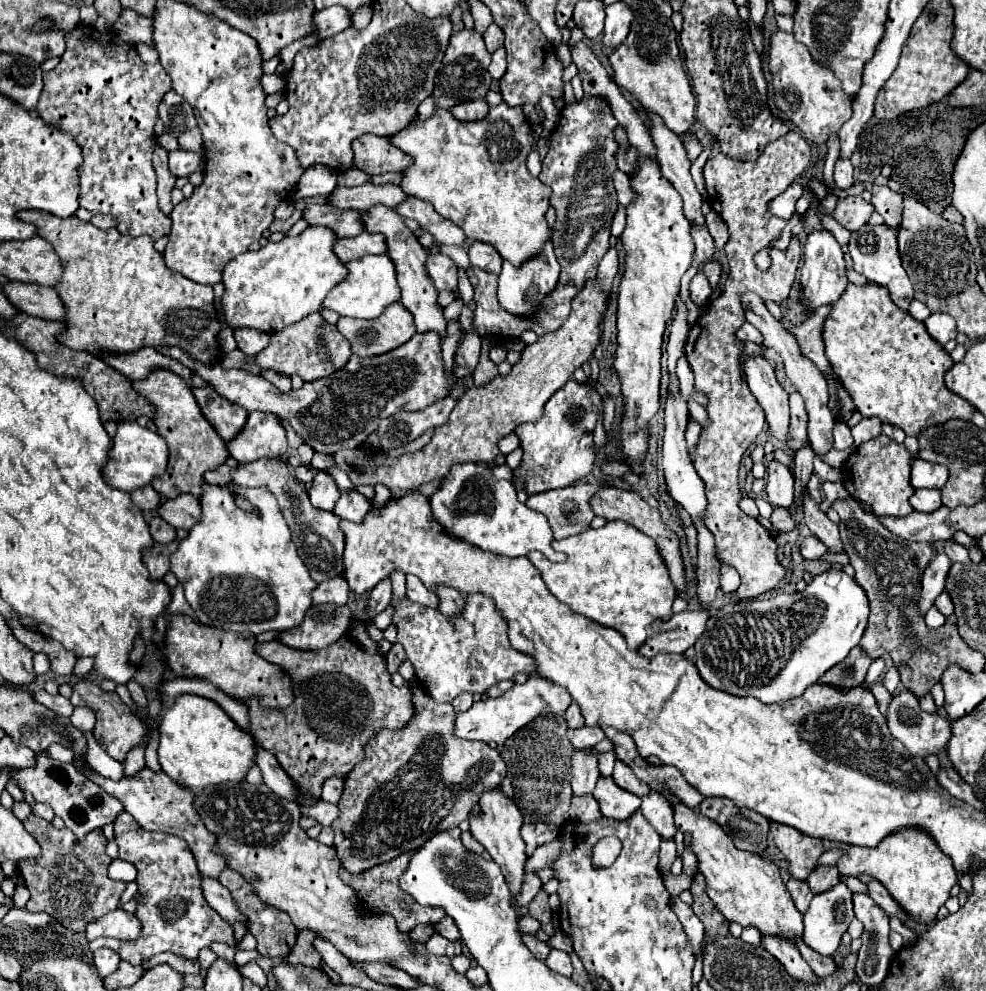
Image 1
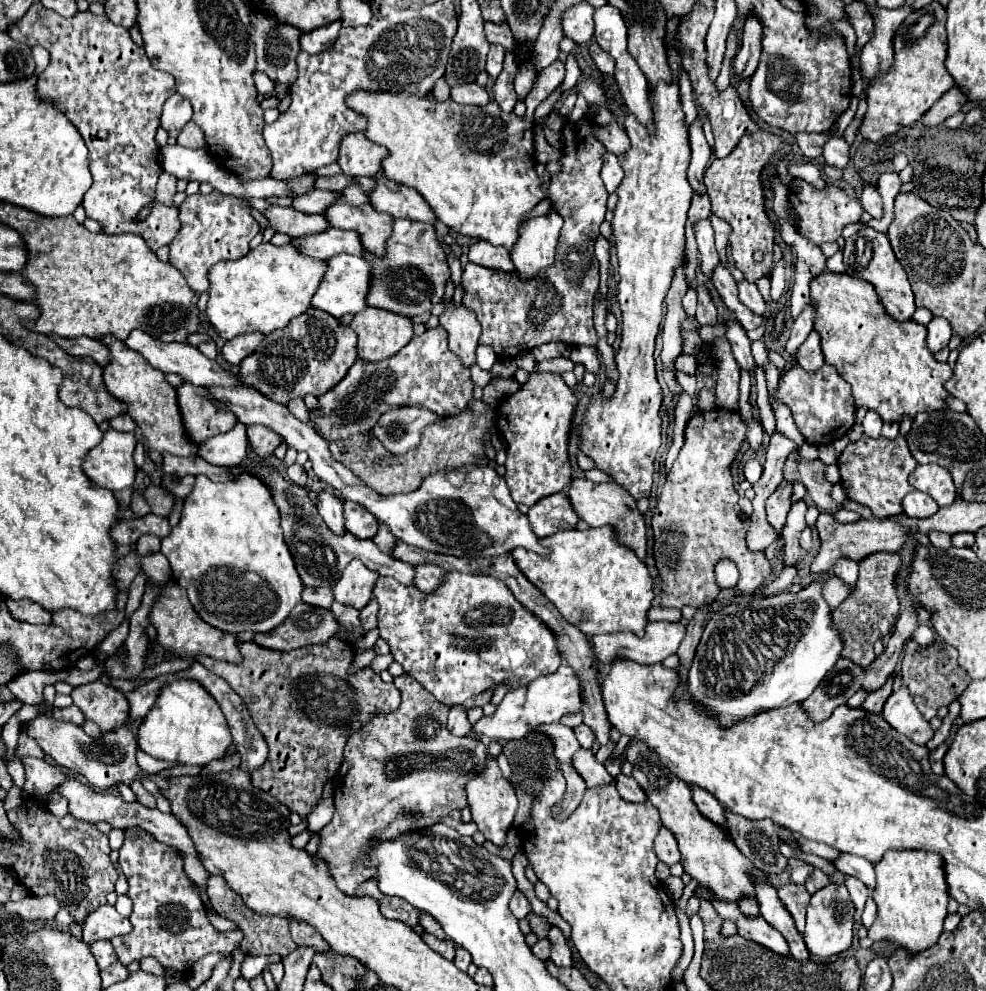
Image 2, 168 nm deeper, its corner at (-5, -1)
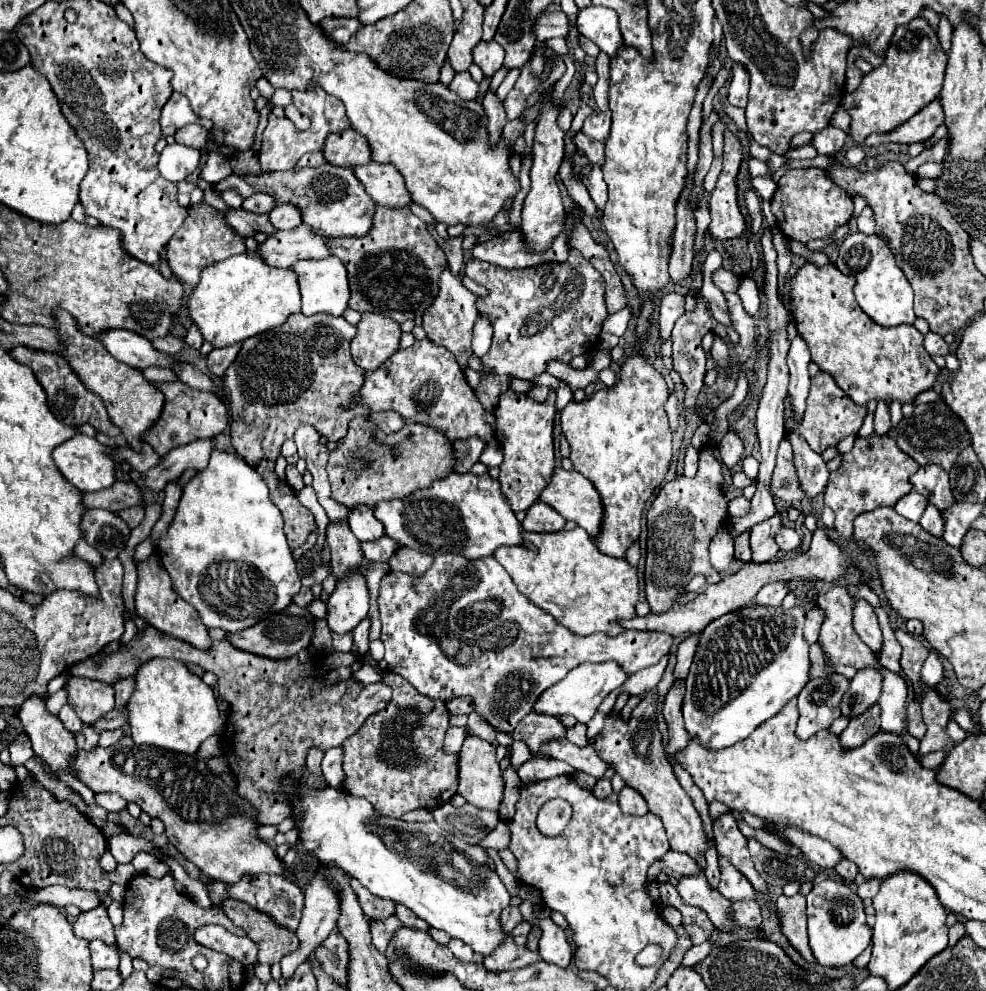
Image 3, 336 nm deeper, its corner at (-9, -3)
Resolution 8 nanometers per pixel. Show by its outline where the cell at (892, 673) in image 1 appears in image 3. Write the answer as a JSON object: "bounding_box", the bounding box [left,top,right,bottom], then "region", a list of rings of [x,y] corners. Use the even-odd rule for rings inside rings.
{"bounding_box":[840,706,880,748],"region":[[[872,706],[862,716],[852,718],[848,728],[840,734],[840,744],[844,748],[858,748],[858,746],[862,746],[870,736],[880,732],[878,720],[880,720],[880,708],[878,706]]]}

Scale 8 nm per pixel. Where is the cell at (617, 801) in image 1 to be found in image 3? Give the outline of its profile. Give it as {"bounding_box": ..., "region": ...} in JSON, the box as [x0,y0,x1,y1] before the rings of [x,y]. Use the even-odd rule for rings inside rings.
{"bounding_box":[538,740,606,778],"region":[[[550,740],[550,744],[542,744],[538,750],[538,756],[550,756],[556,760],[564,760],[576,770],[582,770],[586,774],[592,774],[594,778],[602,778],[606,772],[606,764],[600,760],[600,756],[594,752],[590,744],[584,748],[578,748],[576,744],[570,744],[568,740]]]}

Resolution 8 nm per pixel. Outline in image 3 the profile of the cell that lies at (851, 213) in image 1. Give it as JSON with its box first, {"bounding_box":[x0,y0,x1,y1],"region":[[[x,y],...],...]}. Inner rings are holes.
{"bounding_box":[772,168,852,244],"region":[[[798,168],[786,172],[772,196],[772,214],[776,216],[780,232],[786,238],[798,240],[802,244],[832,234],[838,226],[850,220],[852,210],[852,198],[842,188],[838,188],[822,168]]]}

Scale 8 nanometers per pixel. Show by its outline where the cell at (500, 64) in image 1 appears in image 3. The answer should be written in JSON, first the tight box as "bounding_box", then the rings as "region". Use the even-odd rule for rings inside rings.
{"bounding_box":[472,40,504,78],"region":[[[494,40],[476,44],[472,56],[474,56],[474,64],[478,64],[482,68],[486,78],[490,78],[504,62],[504,52],[502,52],[502,48],[498,48],[498,44]]]}

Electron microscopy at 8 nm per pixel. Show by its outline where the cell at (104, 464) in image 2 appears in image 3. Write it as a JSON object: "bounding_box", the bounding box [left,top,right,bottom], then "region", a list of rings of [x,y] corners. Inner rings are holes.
{"bounding_box":[54,434,116,492],"region":[[[84,434],[72,436],[54,448],[54,464],[58,472],[62,472],[62,476],[80,492],[110,488],[116,480],[116,464],[108,456],[108,446]]]}

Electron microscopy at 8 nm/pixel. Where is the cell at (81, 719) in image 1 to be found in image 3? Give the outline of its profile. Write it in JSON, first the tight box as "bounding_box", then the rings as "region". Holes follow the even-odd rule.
{"bounding_box":[100,728,126,748],"region":[[[118,728],[118,730],[106,730],[106,732],[102,732],[100,734],[100,746],[102,748],[108,748],[108,746],[114,746],[122,736],[126,734],[126,730],[124,728]]]}

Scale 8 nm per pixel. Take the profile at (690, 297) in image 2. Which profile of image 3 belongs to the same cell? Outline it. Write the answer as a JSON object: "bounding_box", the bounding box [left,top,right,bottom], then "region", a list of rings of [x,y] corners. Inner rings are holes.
{"bounding_box":[658,292,684,340],"region":[[[676,292],[664,294],[660,298],[658,312],[660,312],[660,318],[658,318],[660,336],[662,336],[662,340],[666,340],[666,338],[670,338],[670,332],[674,328],[674,322],[684,314],[684,296],[680,296]]]}

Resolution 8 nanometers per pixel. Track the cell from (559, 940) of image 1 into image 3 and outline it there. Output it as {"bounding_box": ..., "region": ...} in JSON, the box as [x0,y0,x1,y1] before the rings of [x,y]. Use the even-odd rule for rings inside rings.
{"bounding_box":[484,934,538,972],"region":[[[508,934],[502,940],[502,944],[490,956],[484,958],[484,966],[488,970],[502,972],[502,970],[512,970],[512,968],[524,968],[526,964],[536,962],[536,960],[538,960],[538,952],[532,952],[526,946],[516,946],[514,938]]]}

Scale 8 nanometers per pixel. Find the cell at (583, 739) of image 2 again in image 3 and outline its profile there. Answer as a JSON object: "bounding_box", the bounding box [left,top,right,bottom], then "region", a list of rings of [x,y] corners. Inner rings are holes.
{"bounding_box":[566,722,588,746],"region":[[[578,722],[576,726],[572,726],[572,728],[566,732],[566,738],[568,738],[570,742],[574,742],[576,746],[586,746],[586,744],[588,744],[588,740],[586,740],[586,726]]]}

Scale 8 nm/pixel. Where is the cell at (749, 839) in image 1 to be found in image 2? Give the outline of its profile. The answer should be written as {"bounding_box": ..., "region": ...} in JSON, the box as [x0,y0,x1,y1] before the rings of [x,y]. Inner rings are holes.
{"bounding_box":[726,810,788,876],"region":[[[726,810],[726,826],[738,850],[746,858],[750,858],[756,868],[760,868],[768,876],[784,872],[788,862],[780,854],[780,838],[774,822],[748,820]]]}

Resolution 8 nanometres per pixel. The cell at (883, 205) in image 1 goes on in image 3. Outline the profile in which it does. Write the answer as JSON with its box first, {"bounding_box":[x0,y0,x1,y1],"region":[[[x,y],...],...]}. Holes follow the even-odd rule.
{"bounding_box":[856,206,876,234],"region":[[[866,206],[866,208],[860,212],[860,216],[856,218],[856,228],[858,228],[858,232],[862,232],[862,234],[874,234],[874,226],[876,226],[874,214],[872,214],[872,210]]]}

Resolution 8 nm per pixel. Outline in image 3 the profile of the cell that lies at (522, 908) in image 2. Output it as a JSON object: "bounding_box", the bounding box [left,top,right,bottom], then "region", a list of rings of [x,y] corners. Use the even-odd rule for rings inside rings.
{"bounding_box":[500,906,522,934],"region":[[[508,906],[508,908],[502,912],[502,916],[500,916],[502,932],[506,932],[506,934],[510,934],[518,922],[522,922],[522,914],[520,914],[520,910],[518,910],[518,908]]]}

